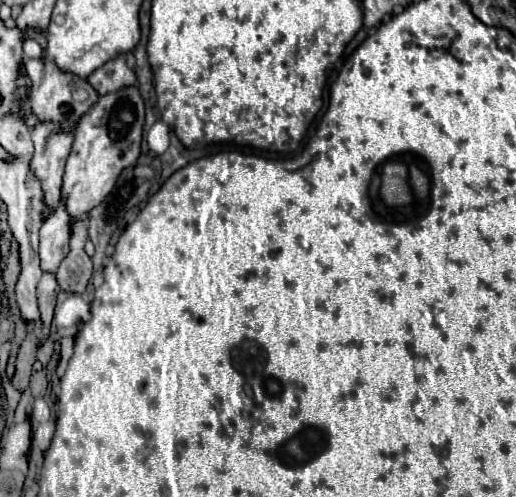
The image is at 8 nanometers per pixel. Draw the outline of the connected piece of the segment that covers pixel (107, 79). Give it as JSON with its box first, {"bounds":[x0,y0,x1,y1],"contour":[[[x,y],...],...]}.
{"bounds":[87,55,137,95],"contour":[[[119,55],[115,59],[107,61],[97,71],[93,71],[93,75],[89,75],[87,81],[95,87],[95,91],[99,95],[105,95],[105,93],[117,91],[121,87],[133,85],[137,81],[137,77],[135,77],[133,69],[127,65],[127,57]]]}

